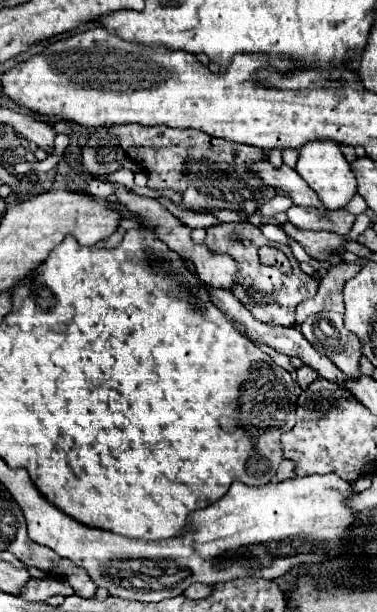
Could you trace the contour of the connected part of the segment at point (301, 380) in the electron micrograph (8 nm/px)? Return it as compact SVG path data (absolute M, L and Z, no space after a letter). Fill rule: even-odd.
M301 365L301 367L297 369L297 383L301 385L301 389L305 389L307 385L311 385L315 379L317 379L317 371L315 371L313 367Z

